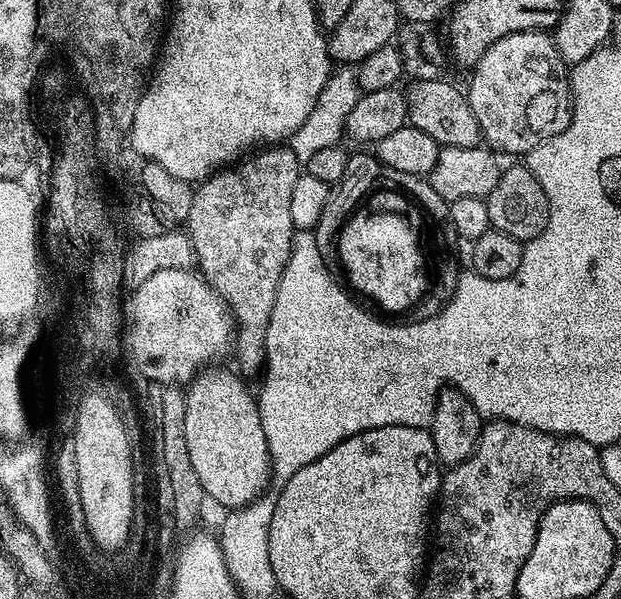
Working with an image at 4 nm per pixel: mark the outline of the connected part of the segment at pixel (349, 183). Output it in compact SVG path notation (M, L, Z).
M350 154L347 161L347 169L343 173L343 177L330 190L329 200L323 209L323 217L317 222L315 234L317 236L317 248L323 257L323 261L333 265L338 262L337 258L337 236L341 233L341 228L345 226L345 220L362 206L363 200L374 189L393 189L412 197L423 208L426 216L434 215L437 221L444 220L449 214L449 204L445 202L443 197L439 197L439 193L435 193L435 189L431 189L428 178L421 177L416 181L410 181L408 178L398 178L394 172L388 170L377 160L376 154L369 155Z

